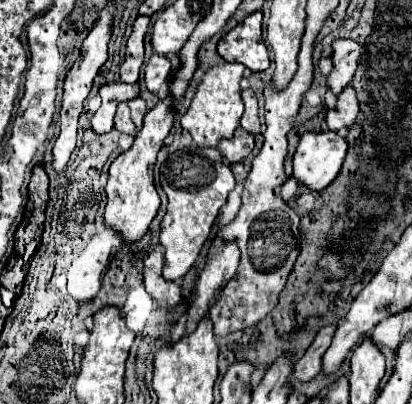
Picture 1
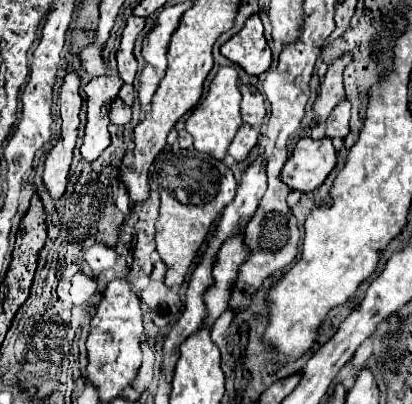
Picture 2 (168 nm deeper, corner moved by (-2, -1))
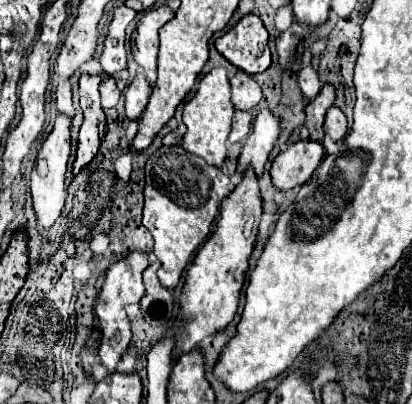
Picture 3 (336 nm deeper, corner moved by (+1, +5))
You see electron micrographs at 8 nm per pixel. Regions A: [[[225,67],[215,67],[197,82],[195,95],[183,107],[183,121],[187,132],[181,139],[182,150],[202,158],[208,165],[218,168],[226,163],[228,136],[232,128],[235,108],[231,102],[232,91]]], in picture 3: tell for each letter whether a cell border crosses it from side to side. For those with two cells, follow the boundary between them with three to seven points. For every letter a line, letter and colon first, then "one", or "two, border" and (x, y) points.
A: one

